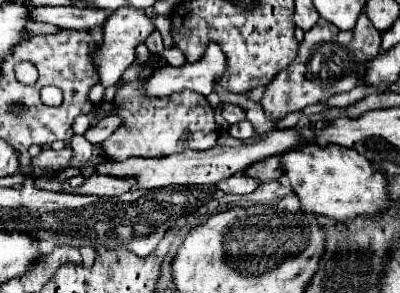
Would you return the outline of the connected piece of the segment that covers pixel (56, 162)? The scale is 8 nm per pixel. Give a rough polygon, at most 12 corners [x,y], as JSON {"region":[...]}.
{"region":[[46,148],[32,158],[32,168],[64,168],[72,150]]}

